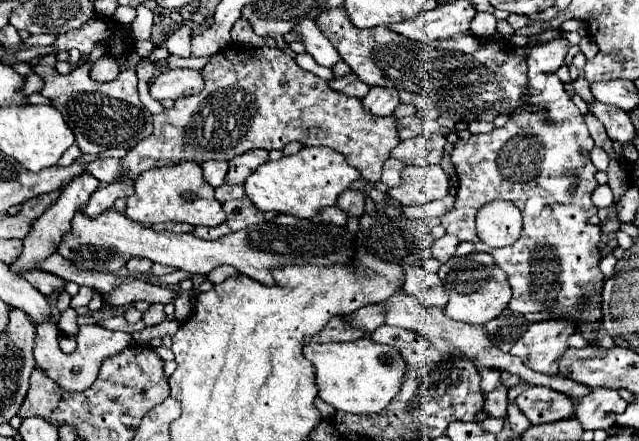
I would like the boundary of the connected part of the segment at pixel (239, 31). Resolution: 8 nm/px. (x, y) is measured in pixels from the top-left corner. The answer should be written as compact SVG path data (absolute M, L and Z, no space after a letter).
M236 21L232 27L232 41L240 45L252 45L252 47L264 47L264 41L256 37L246 21Z

